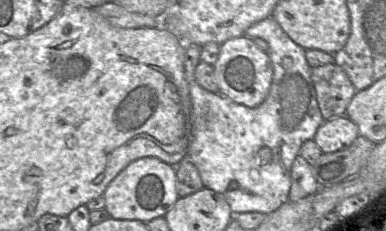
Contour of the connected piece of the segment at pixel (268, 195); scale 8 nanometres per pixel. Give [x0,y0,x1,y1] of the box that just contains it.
[188,17,325,214]

